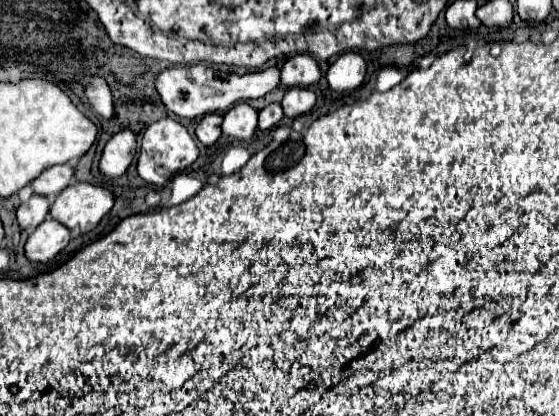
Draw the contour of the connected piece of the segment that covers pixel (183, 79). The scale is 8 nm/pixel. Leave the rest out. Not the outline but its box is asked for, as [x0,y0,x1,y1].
[155,64,281,118]

